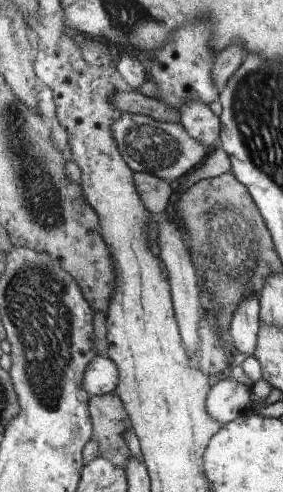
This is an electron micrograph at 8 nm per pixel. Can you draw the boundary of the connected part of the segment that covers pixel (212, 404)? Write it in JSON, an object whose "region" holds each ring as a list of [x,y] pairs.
{"region":[[[227,377],[212,386],[207,399],[210,415],[226,425],[241,415],[243,410],[251,409],[253,402],[252,387],[247,382]]]}

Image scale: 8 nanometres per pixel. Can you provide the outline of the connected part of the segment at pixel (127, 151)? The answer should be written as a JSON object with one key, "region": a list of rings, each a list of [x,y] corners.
{"region":[[[119,114],[112,132],[123,158],[140,175],[154,174],[165,180],[179,180],[183,174],[191,174],[213,154],[214,148],[191,136],[181,123],[164,123],[147,115]]]}

